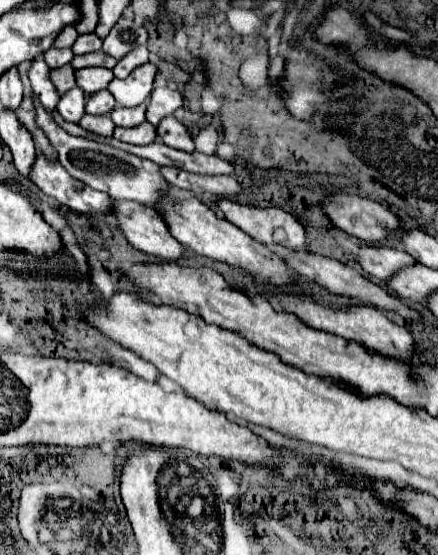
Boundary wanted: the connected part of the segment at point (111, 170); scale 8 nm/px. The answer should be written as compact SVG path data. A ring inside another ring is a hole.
M36 97L32 101L34 101L36 113L38 113L38 117L36 117L38 127L46 133L46 137L50 139L50 143L58 151L60 165L72 177L76 177L78 181L84 181L88 187L92 187L96 191L108 193L112 199L122 199L122 201L130 199L130 201L136 201L140 205L160 207L160 201L168 193L170 185L168 185L168 181L158 171L156 173L146 171L144 165L142 165L142 159L132 155L132 153L126 153L122 149L114 149L112 145L106 145L106 143L96 143L96 141L90 141L90 139L68 135L64 129L60 129L60 125L56 125L56 121L40 105L40 101Z

